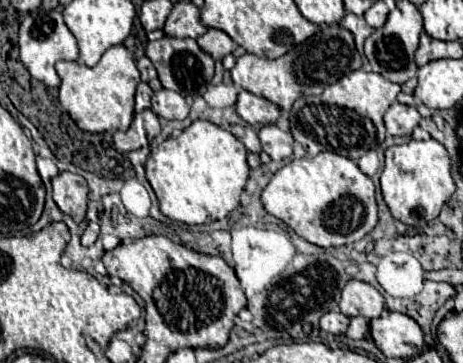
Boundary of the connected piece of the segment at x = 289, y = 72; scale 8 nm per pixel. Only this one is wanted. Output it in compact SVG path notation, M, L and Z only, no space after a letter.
M321 25L319 31L309 37L303 45L297 45L279 59L257 57L245 53L237 59L237 65L231 69L231 79L235 85L269 99L279 105L283 111L289 111L293 101L301 95L321 95L327 85L339 81L345 73L361 69L361 55L355 49L353 33L341 25Z

